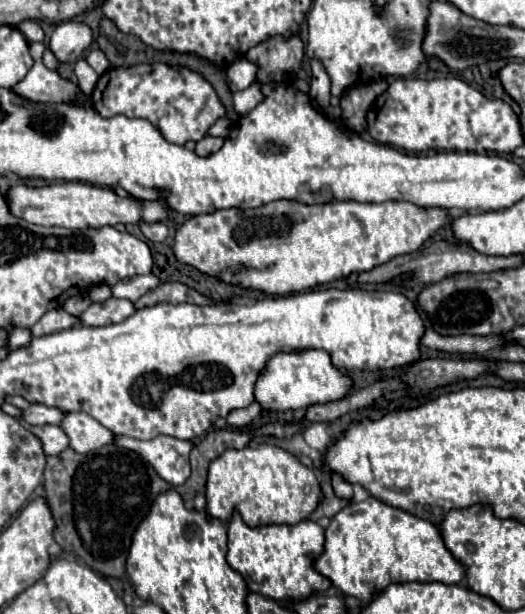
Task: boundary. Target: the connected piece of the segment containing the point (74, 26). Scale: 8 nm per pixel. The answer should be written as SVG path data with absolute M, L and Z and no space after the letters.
M61 22L55 32L51 34L49 48L55 54L59 64L77 62L83 52L91 46L93 34L91 28L83 22Z

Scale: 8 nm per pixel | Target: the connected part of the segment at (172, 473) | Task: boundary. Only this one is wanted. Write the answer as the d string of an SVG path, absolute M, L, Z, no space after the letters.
M119 436L117 444L139 452L157 470L157 474L173 486L183 484L191 474L189 452L193 444L189 440L179 440L173 436L157 436L153 440Z

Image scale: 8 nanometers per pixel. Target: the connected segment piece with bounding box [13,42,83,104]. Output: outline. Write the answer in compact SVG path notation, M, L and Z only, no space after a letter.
M42 42L30 44L30 54L34 60L33 68L13 90L35 102L77 104L77 100L83 96L81 88L75 82L65 80L57 72L45 68L42 62L44 51L45 45Z

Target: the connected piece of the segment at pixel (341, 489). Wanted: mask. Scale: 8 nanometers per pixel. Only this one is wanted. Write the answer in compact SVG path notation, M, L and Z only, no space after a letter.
M333 474L331 476L331 484L333 484L333 490L335 490L337 498L343 498L343 500L351 500L353 498L353 486L343 476Z

